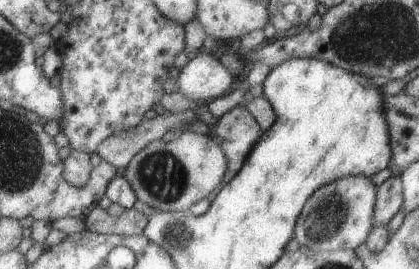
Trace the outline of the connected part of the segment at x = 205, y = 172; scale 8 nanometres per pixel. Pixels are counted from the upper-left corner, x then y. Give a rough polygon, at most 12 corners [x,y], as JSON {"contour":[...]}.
{"contour":[[187,130],[145,146],[124,177],[153,210],[223,185],[225,153]]}

